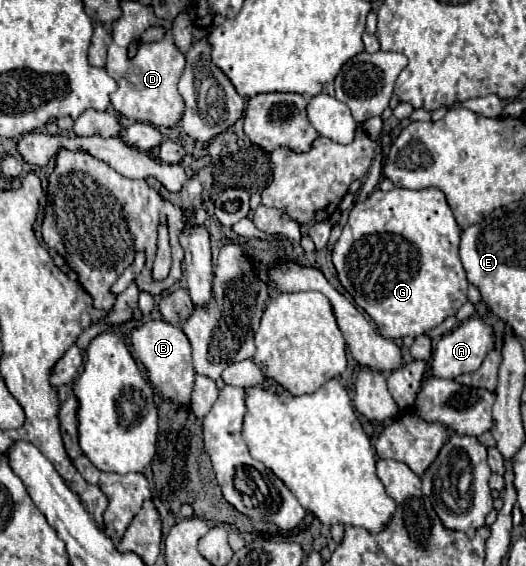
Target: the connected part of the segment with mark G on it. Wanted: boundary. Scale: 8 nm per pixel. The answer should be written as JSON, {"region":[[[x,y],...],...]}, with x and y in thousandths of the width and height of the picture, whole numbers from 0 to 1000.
{"region":[[[713,332],[698,353],[675,357],[644,424],[633,431],[629,456],[648,505],[671,523],[675,537],[705,558],[724,594],[743,601],[766,594],[789,597],[797,590],[812,590],[846,562],[865,558],[869,548],[888,534],[892,498],[873,459],[873,417],[876,406],[838,336],[747,332],[728,339]]]}

